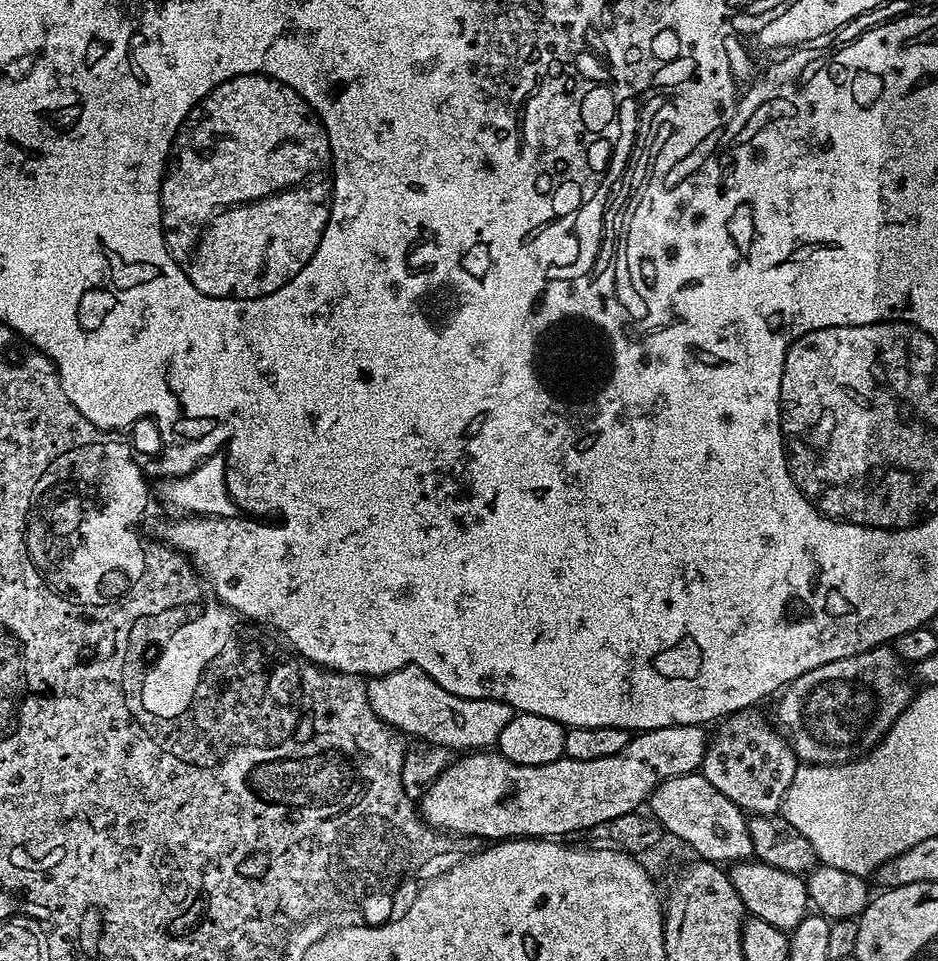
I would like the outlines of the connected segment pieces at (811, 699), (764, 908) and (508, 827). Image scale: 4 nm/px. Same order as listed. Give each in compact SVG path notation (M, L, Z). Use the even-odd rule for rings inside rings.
M881 646L838 662L826 662L826 666L818 666L787 685L779 693L774 724L796 751L797 761L806 764L849 764L851 760L859 760L871 752L892 729L914 695L900 673L901 664L891 647Z
M755 858L731 865L727 873L734 890L738 890L738 898L742 898L748 916L762 918L762 922L770 922L770 926L781 930L791 930L809 915L808 885L803 875L778 870L778 866L766 866Z
M699 724L659 728L658 730L650 730L649 732L641 732L633 735L629 739L628 744L622 746L622 750L618 750L618 754L610 754L610 758L594 758L590 762L561 758L550 762L546 766L522 766L521 764L510 762L496 750L472 750L467 754L461 755L464 756L461 760L460 757L453 759L448 768L442 770L442 774L438 774L438 778L428 787L427 792L419 797L418 811L424 823L430 825L431 828L435 828L437 833L451 834L456 838L477 836L478 839L484 840L480 842L499 842L501 840L514 840L517 838L568 838L571 832L587 833L594 826L598 826L602 822L610 822L614 818L622 818L622 814L630 814L637 811L647 801L648 795L662 782L666 782L670 778L678 778L687 772L697 771L700 763L704 761L704 751L708 749L709 739L709 733Z

